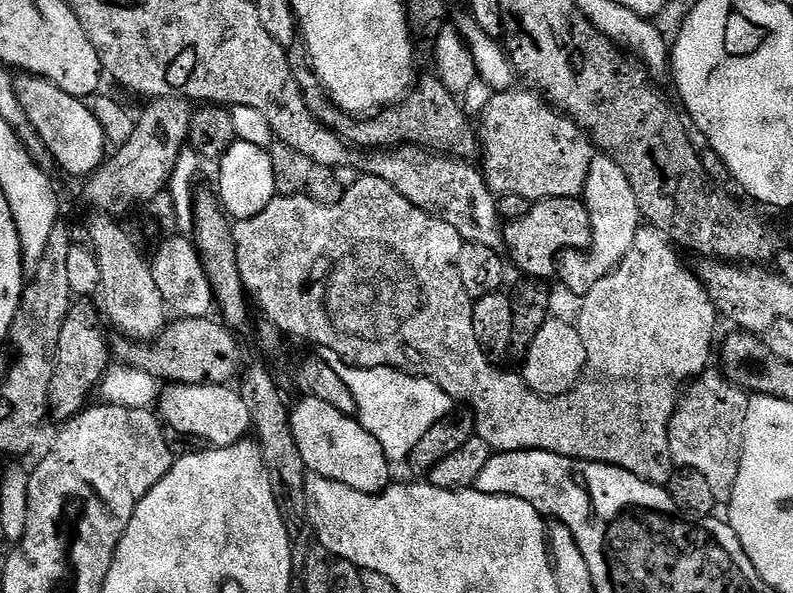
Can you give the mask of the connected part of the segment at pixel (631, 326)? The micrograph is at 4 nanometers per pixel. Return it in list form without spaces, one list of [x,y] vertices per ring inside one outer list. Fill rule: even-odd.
[[[361,175],[360,180],[347,185],[342,199],[336,204],[319,204],[317,200],[311,200],[309,196],[290,196],[278,194],[258,214],[249,220],[239,221],[233,227],[236,253],[238,254],[238,274],[242,274],[244,291],[249,297],[260,303],[260,308],[265,312],[267,319],[280,327],[285,337],[297,336],[300,340],[309,340],[320,348],[329,348],[333,357],[353,364],[356,368],[396,368],[400,372],[409,372],[411,376],[425,376],[427,380],[433,380],[442,390],[446,390],[453,401],[460,402],[467,396],[472,396],[470,410],[476,416],[476,435],[480,436],[496,452],[549,452],[565,456],[571,460],[585,460],[595,464],[609,464],[615,468],[626,470],[638,478],[642,478],[651,484],[667,486],[672,480],[674,465],[670,452],[670,438],[668,427],[672,416],[676,413],[676,405],[680,403],[680,397],[685,391],[686,385],[697,379],[709,367],[708,359],[713,359],[712,339],[716,336],[716,320],[718,313],[716,304],[708,296],[699,275],[692,272],[684,265],[684,260],[679,256],[671,240],[658,231],[655,226],[642,226],[634,238],[634,246],[630,246],[630,254],[622,258],[622,262],[598,286],[594,286],[588,292],[583,293],[580,304],[580,320],[578,327],[582,334],[582,342],[586,346],[586,366],[579,384],[565,396],[539,396],[530,386],[524,383],[523,375],[519,371],[503,372],[500,366],[489,360],[482,350],[482,346],[476,343],[474,326],[473,298],[466,294],[466,286],[462,286],[462,274],[458,274],[456,256],[462,254],[462,246],[466,243],[458,230],[450,226],[444,220],[424,212],[418,206],[414,206],[394,186],[390,186],[382,178]]]

